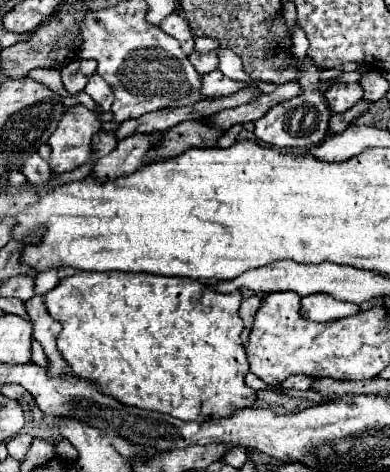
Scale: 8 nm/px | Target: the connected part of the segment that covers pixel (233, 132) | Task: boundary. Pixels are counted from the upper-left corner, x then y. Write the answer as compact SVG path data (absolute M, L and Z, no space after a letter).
M237 124L233 126L231 129L225 132L224 135L222 135L222 137L220 137L216 147L226 148L232 146L236 142L238 134L242 129L243 124Z

